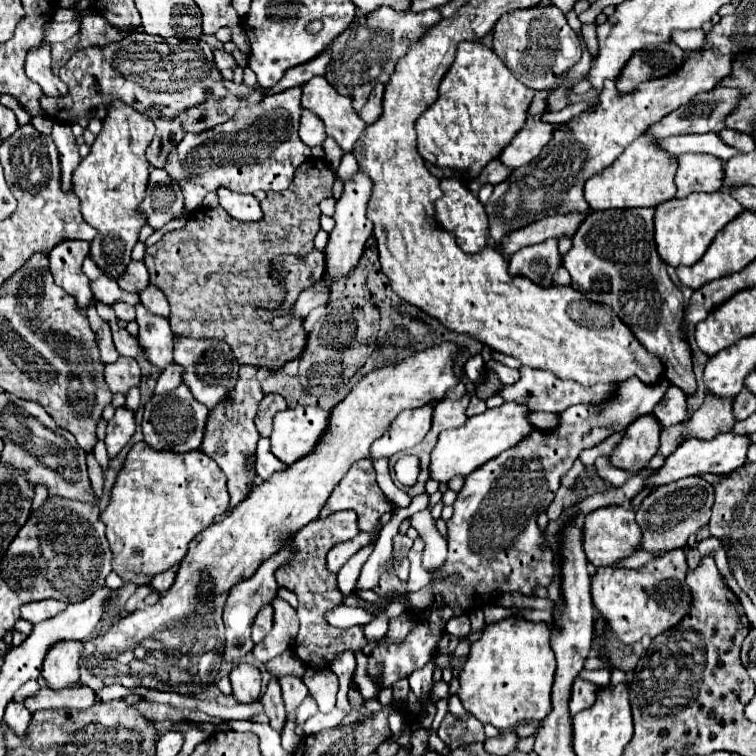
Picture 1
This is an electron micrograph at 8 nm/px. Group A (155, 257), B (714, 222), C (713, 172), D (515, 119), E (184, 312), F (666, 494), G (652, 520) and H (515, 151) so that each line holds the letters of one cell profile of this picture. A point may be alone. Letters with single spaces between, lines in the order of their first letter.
A E
B
C
D
F G
H

